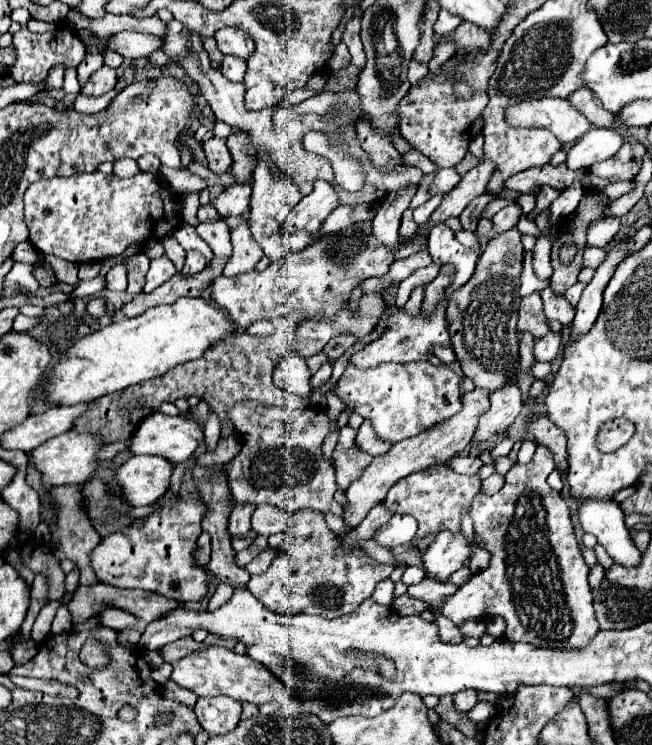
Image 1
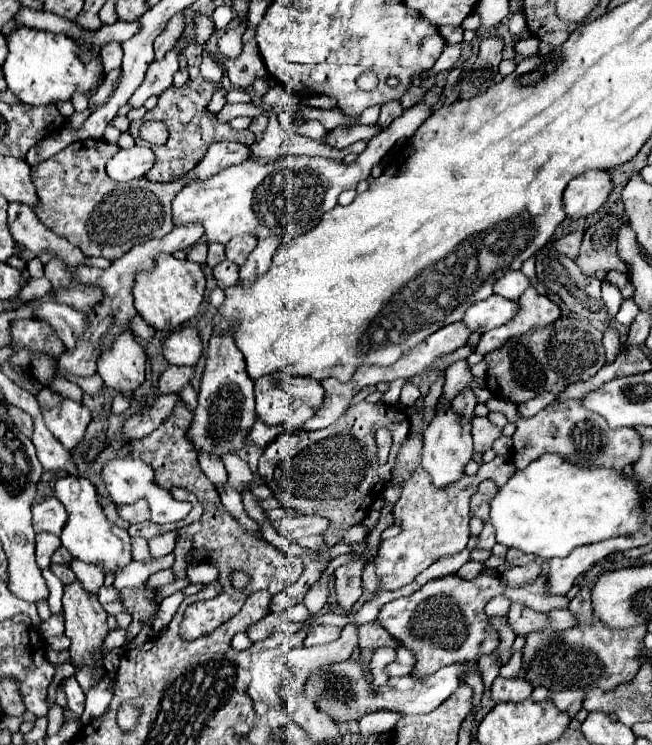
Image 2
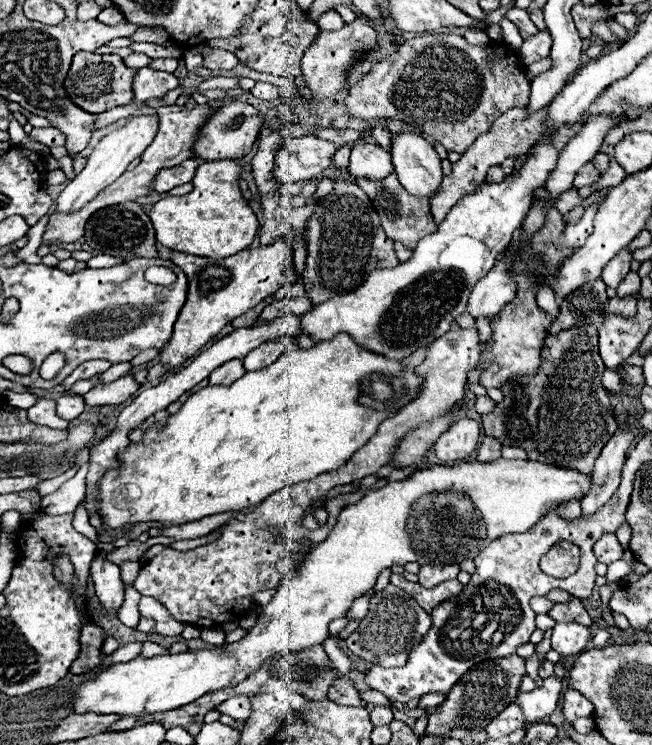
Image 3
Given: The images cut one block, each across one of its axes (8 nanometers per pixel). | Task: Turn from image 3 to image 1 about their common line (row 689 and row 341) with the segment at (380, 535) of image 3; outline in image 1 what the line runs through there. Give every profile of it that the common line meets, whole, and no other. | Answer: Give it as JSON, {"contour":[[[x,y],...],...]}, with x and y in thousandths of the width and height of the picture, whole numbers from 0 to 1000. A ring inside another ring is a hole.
{"contour":[[[273,400],[267,408],[248,408],[224,416],[215,424],[172,432],[169,438],[129,451],[80,497],[74,515],[77,542],[120,542],[141,540],[163,529],[190,523],[212,513],[255,502],[255,497],[304,483],[325,464],[359,448],[359,430],[340,413],[313,400]]]}

